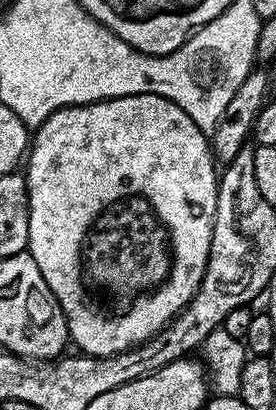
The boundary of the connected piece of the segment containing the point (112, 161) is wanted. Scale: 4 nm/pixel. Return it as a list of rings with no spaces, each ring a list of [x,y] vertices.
[[[153,94],[122,96],[105,102],[91,102],[88,106],[67,106],[49,116],[41,126],[35,127],[30,149],[26,154],[26,177],[28,179],[28,249],[30,260],[38,264],[38,272],[50,284],[50,292],[64,309],[64,318],[68,322],[68,336],[71,345],[77,346],[81,355],[90,358],[105,358],[133,350],[143,342],[150,341],[160,333],[177,314],[181,314],[190,304],[202,284],[202,276],[208,267],[210,240],[214,232],[216,215],[216,184],[218,166],[212,157],[209,135],[204,134],[186,116],[178,104]]]

